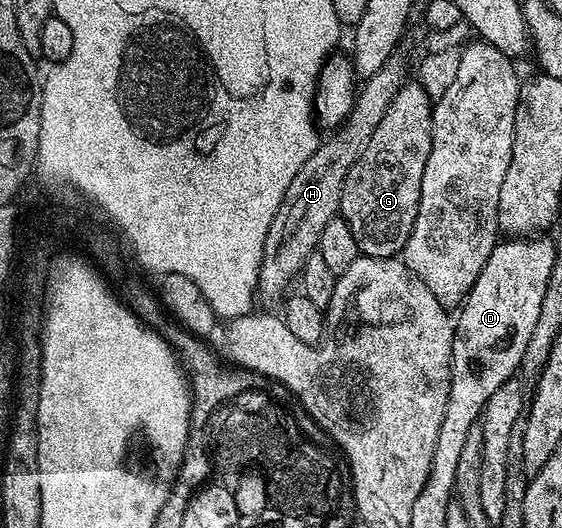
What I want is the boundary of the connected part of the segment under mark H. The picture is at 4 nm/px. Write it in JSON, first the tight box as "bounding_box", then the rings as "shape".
{"bounding_box":[256,53,409,310],"shape":[[[392,53],[390,59],[386,59],[386,63],[382,63],[382,67],[378,67],[378,71],[374,71],[374,75],[370,75],[359,86],[352,110],[343,123],[328,136],[330,138],[321,140],[314,155],[302,163],[290,187],[286,187],[286,195],[274,215],[274,223],[270,223],[266,247],[262,247],[262,263],[256,284],[256,301],[261,310],[275,310],[275,305],[277,308],[285,300],[289,292],[288,284],[301,276],[301,270],[317,248],[326,223],[339,214],[342,183],[350,167],[354,167],[358,155],[362,155],[366,143],[370,143],[370,135],[374,135],[374,130],[382,115],[386,115],[386,107],[390,107],[394,95],[398,95],[400,88],[409,80],[408,61],[402,53]]]}

